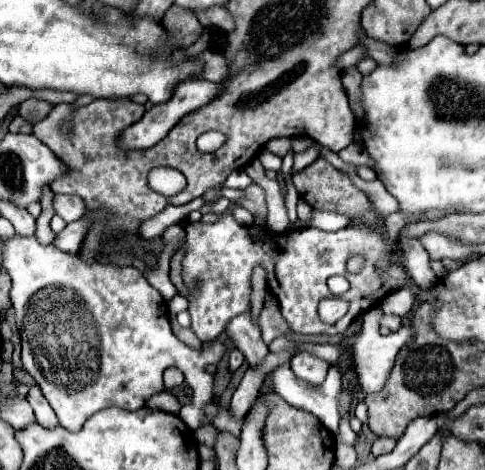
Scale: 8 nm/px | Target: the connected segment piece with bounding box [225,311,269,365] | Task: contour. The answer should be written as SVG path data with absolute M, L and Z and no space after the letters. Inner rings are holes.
M245 311L237 317L233 317L227 323L225 333L233 341L233 345L245 353L249 365L257 365L269 353L267 345L261 339L261 329L251 317L251 311Z

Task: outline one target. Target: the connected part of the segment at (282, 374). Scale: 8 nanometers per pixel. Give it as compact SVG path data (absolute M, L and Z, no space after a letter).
M289 361L275 367L269 375L271 387L277 395L281 395L287 403L307 409L313 413L333 435L337 433L339 423L339 411L337 411L337 397L341 391L341 373L339 367L333 365L327 373L327 379L319 389L311 389L305 381L299 381L295 373L291 371Z

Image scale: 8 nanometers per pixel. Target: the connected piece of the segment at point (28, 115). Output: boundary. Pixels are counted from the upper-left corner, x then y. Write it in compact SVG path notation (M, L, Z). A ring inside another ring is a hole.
M27 101L25 109L21 109L21 111L25 113L25 119L29 123L37 123L37 121L41 121L51 111L51 107L53 105L45 103L45 101Z

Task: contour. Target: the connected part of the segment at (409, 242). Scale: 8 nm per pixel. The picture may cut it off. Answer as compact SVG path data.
M401 237L399 247L403 251L403 265L409 277L415 281L417 287L421 289L431 289L437 283L435 273L429 267L429 255L415 237Z

